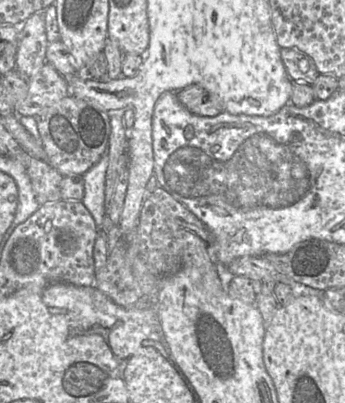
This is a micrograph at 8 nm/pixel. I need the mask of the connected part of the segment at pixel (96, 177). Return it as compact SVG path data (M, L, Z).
M107 152L84 175L84 197L82 203L89 210L97 227L100 229L105 210L105 175L108 166Z

